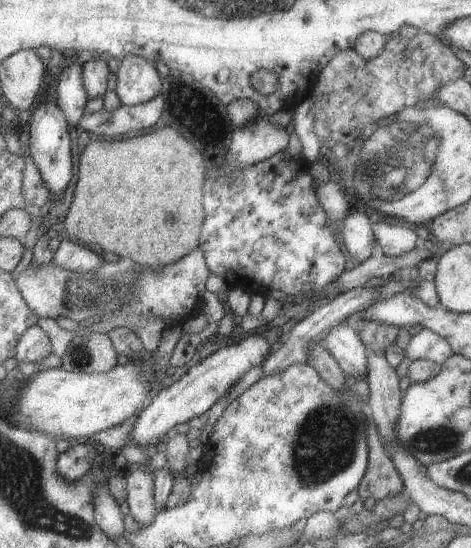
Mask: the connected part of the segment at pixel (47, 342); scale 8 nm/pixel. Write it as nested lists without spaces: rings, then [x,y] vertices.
[[[39,325],[31,327],[29,331],[23,335],[18,346],[17,359],[21,362],[41,363],[53,354],[53,342],[51,336],[45,328]]]

